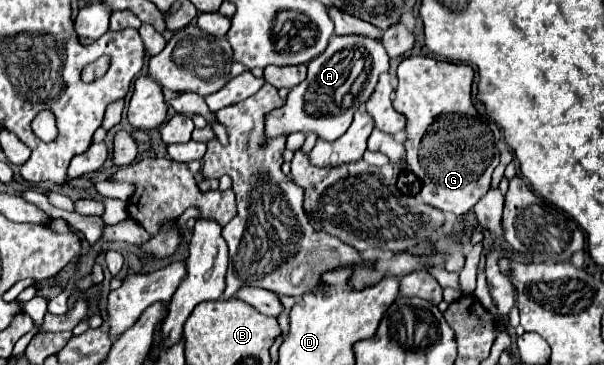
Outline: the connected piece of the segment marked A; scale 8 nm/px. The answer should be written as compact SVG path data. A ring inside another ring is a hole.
M339 37L331 39L331 45L309 63L309 75L303 83L291 89L287 103L275 113L267 115L265 133L267 137L279 137L293 131L301 133L319 133L321 139L335 141L341 137L351 121L353 113L365 105L369 95L377 85L377 77L389 71L389 55L379 41L371 41L365 37Z

